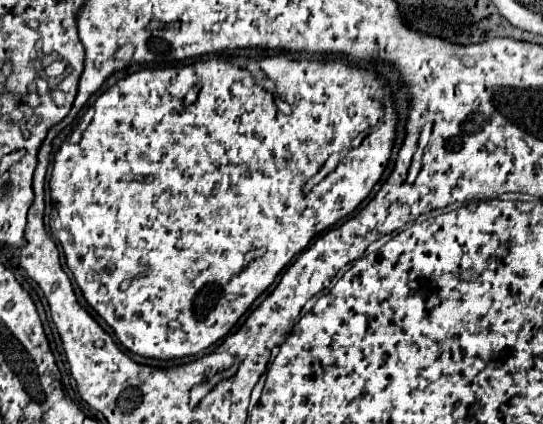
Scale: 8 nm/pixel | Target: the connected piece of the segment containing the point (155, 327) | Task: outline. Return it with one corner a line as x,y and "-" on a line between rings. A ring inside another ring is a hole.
224,55
198,61
198,63
190,63
190,65
180,65
180,67
146,67
120,79
116,85
106,89
94,101
94,119
91,120
92,123
88,125
88,129
82,132
81,139
73,142
71,139
70,143
62,143
54,155
54,171
50,175
50,199
56,211
53,216
61,224
51,224
52,235
55,238
54,234
58,231
55,240
58,239
62,249
66,249
66,265
74,273
74,281
80,287
88,305
112,327
116,339
128,351
140,357
158,359
158,361
184,359
184,357
190,357
190,355
196,355
208,349
218,339
222,339
226,333
230,333
230,329
238,323
238,319
274,283
276,275
294,259
294,255
302,253
318,233
326,231
328,227
336,225
338,221
348,217
352,211
356,211
356,207
370,195
374,185
380,181
386,165
390,163
390,155
392,155
392,147
396,139
398,113
392,103
392,91
384,77
365,67
350,65
348,61
289,59
286,55
265,57
261,60
260,66
263,73
275,82
282,99
292,107
292,115
280,113
274,103
274,95
266,91
262,85
258,85
246,67
240,67
240,63
-
358,73
364,73
366,81
360,79
-
194,85
202,85
198,99
194,105
184,107
182,103
184,95
-
170,321
178,321
180,327
172,329
168,325

